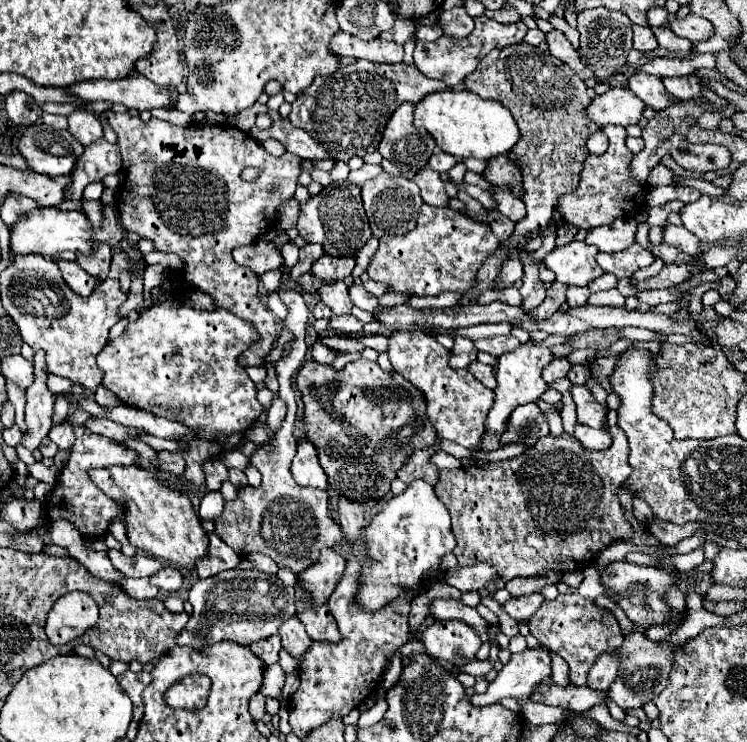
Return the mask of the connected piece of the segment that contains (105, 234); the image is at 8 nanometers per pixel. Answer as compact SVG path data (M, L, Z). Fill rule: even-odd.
M105 206L105 222L101 230L95 230L87 216L83 212L63 212L59 208L35 208L21 216L15 224L9 226L9 246L15 254L43 254L43 256L57 256L65 250L81 250L83 254L89 254L95 242L105 242L109 246L117 246L121 242L123 230L117 226L117 212L115 206Z

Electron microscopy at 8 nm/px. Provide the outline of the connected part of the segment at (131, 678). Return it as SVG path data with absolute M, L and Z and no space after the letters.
M127 670L123 674L117 676L121 688L129 694L131 702L133 702L133 720L139 722L143 718L143 700L141 700L141 692L145 690L145 686L151 682L151 674L147 670L141 672L133 672Z

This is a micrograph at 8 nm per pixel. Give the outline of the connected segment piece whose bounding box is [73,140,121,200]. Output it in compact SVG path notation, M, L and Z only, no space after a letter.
M97 140L97 144L85 146L85 156L77 160L77 172L73 172L73 200L81 198L81 192L91 182L101 182L107 174L121 172L121 152L117 144Z

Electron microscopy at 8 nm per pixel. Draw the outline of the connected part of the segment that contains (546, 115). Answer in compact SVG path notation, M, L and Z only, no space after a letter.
M521 42L493 50L463 82L469 92L501 102L513 114L521 130L521 140L513 146L513 152L519 158L519 166L523 172L523 202L527 206L527 216L515 224L513 236L485 260L485 264L477 272L475 284L467 292L463 292L461 300L455 306L477 304L479 292L491 290L495 286L495 280L501 274L501 266L509 258L507 254L523 244L523 238L529 232L541 230L551 222L559 198L577 190L583 164L589 156L589 150L585 146L587 138L601 130L591 118L587 118L587 106L591 104L591 98L587 94L583 76L579 72L573 72L565 62L557 60L547 50L549 48L545 42L539 46Z

